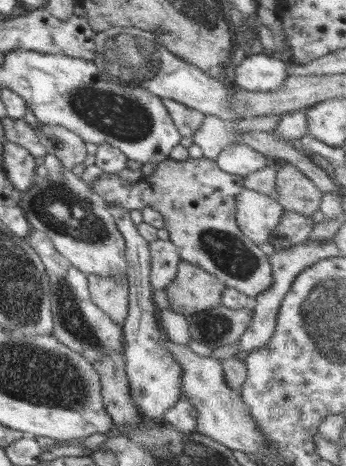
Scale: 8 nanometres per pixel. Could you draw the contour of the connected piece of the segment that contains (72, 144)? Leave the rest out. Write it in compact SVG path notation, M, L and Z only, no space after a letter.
M38 121L39 129L34 129L40 139L40 144L46 148L47 153L58 157L64 168L72 169L75 165L84 163L86 143L75 135L60 127L60 125L46 125Z

